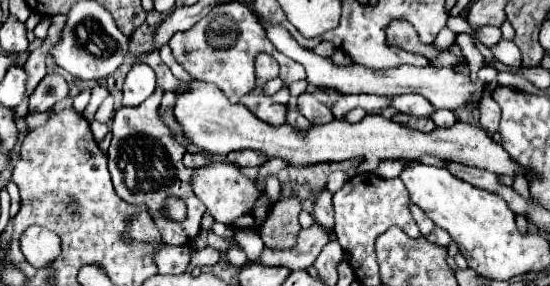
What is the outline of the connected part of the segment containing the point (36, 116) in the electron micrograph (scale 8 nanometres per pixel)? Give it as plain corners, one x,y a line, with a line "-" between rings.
47,111
47,113
29,113
25,117
25,121
27,121
27,127
29,129
35,129
35,127
45,125
49,121
49,117
51,117
51,111

